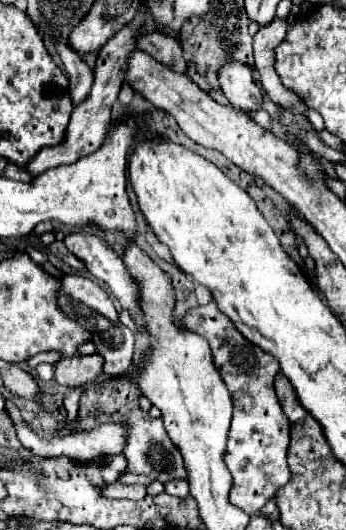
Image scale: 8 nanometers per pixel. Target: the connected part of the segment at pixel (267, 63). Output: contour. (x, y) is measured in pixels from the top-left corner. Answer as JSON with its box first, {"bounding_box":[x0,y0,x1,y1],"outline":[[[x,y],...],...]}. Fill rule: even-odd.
{"bounding_box":[253,18,307,114],"outline":[[[275,18],[271,24],[267,24],[265,28],[261,28],[255,34],[255,42],[253,42],[253,52],[255,52],[255,70],[261,78],[263,88],[267,90],[269,98],[279,104],[281,108],[293,112],[293,114],[307,114],[307,106],[293,94],[287,92],[287,88],[283,88],[275,68],[273,68],[273,56],[275,56],[275,46],[285,38],[287,32],[287,20]]]}

